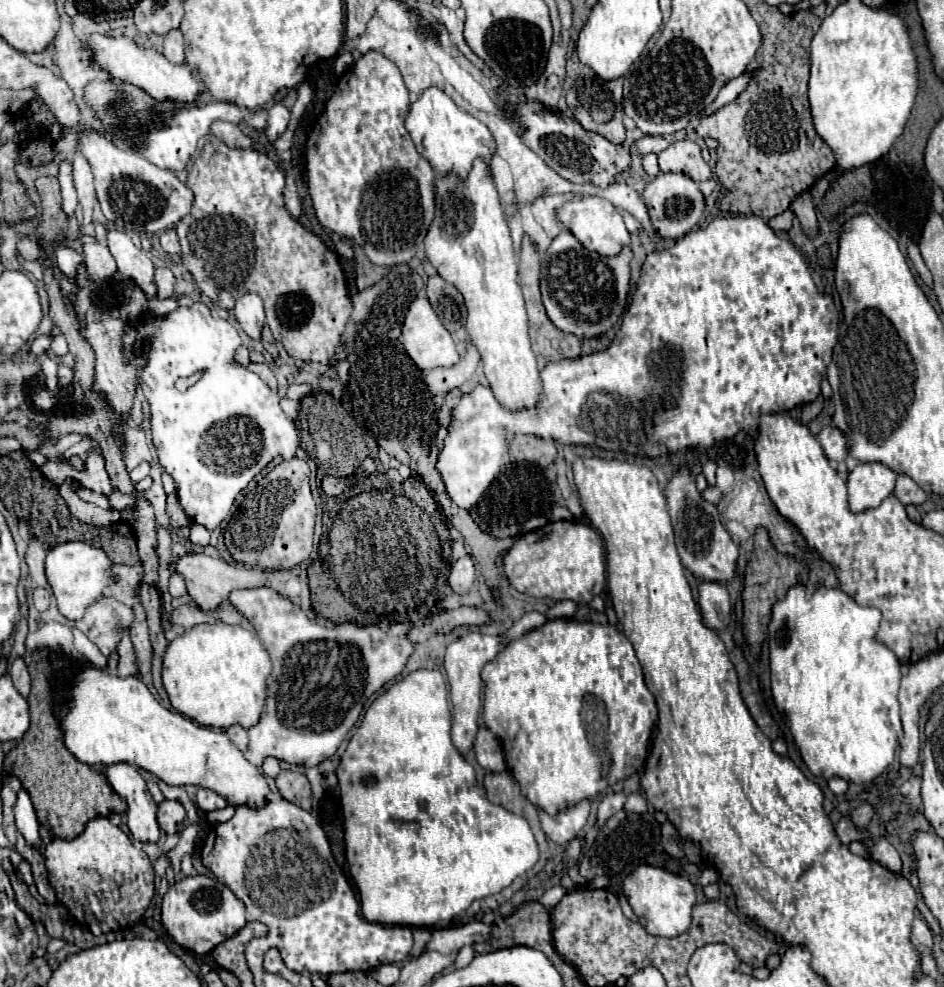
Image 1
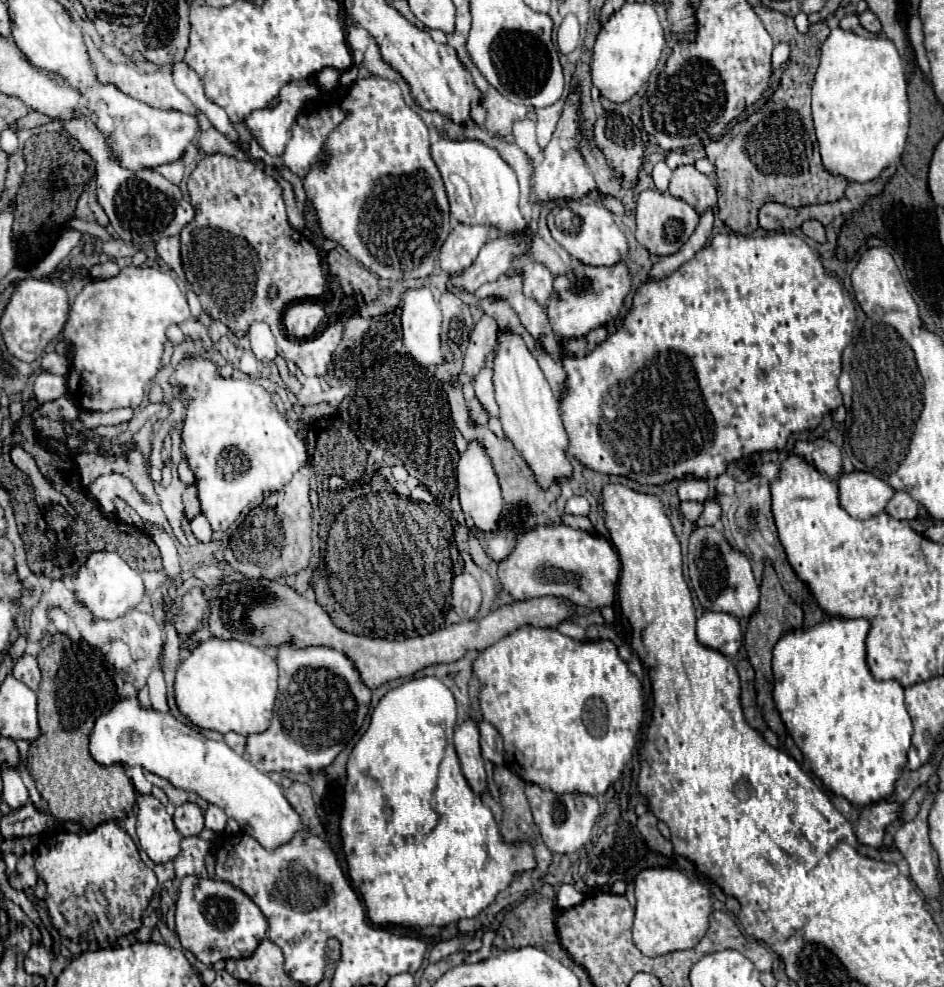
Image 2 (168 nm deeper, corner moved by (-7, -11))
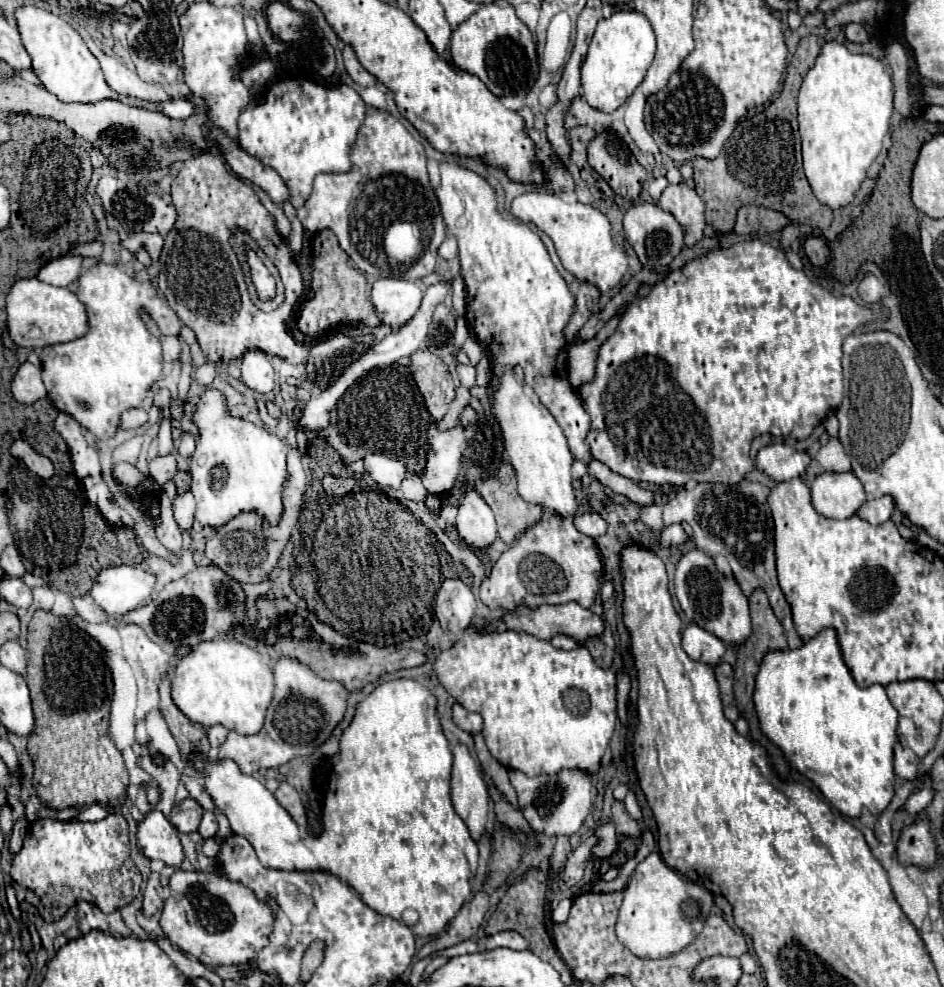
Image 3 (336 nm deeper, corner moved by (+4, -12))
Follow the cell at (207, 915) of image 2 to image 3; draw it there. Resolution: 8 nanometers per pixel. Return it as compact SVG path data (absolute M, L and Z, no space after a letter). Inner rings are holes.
M177 868L169 880L169 888L171 894L161 912L161 928L171 944L195 956L205 966L249 964L255 954L269 944L273 910L241 882L211 872L187 872Z

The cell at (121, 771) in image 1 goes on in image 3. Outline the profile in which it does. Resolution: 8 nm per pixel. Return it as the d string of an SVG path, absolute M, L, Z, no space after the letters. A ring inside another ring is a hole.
M151 810L139 824L137 844L147 858L163 860L169 866L181 866L183 862L177 828L159 810Z

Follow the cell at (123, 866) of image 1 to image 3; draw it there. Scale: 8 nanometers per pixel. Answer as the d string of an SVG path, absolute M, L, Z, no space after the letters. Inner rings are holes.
M109 814L105 820L99 822L79 822L79 820L61 822L61 820L43 818L29 824L27 836L23 840L23 848L13 856L9 874L19 886L29 888L39 896L43 906L39 906L37 910L45 918L45 922L59 920L71 906L75 906L81 900L97 904L101 912L109 914L129 904L139 894L141 888L141 874L133 864L129 850L131 850L129 828L127 828L127 820L121 814Z

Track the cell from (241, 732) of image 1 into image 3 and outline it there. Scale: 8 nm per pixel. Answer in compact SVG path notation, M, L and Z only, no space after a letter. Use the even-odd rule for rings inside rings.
M219 724L207 728L207 738L209 738L209 744L211 744L211 752L215 752L225 742L227 734L229 734L229 730L225 726L219 726Z

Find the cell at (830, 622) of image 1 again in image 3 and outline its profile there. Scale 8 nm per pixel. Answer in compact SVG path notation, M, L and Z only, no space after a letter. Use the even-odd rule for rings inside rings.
M823 630L819 632L815 638L809 638L805 640L805 644L797 650L785 650L785 652L769 652L765 658L763 658L763 664L761 664L761 670L757 674L757 680L755 680L755 692L753 692L753 702L755 702L755 710L757 710L757 716L759 716L759 724L761 724L761 730L763 734L775 744L781 748L785 760L789 762L791 768L795 768L799 774L803 774L805 778L809 778L815 786L819 789L823 797L830 803L832 808L837 808L841 814L849 816L849 818L859 818L861 816L861 810L867 808L873 816L879 816L891 802L893 794L895 794L895 772L893 772L893 746L897 742L897 720L899 720L899 714L897 710L891 706L889 698L887 698L887 692L883 686L869 686L869 688L859 688L853 680L853 676L849 674L849 668L845 666L843 658L841 658L841 650L839 650L839 642L837 642L837 634L835 630Z

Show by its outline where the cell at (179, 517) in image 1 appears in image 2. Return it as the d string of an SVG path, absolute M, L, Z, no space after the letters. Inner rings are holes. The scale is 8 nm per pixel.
M190 485L186 487L184 495L182 495L182 501L184 501L184 511L186 511L186 519L192 521L196 517L196 511L200 511L200 505L198 505L198 497L196 497L196 487Z

